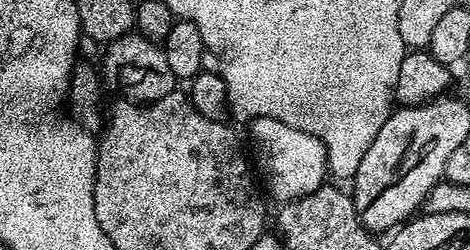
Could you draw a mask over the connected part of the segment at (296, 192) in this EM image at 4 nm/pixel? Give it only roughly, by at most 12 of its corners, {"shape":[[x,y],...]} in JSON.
{"shape":[[269,117],[251,143],[280,204],[324,186],[327,147]]}

